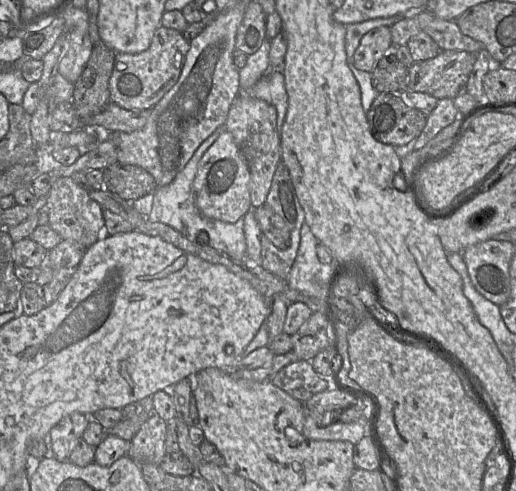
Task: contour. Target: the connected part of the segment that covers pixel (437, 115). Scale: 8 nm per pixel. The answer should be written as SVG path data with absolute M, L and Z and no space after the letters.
M439 99L436 107L427 115L427 123L421 134L406 146L394 146L400 158L411 151L423 148L443 128L455 121L460 115L453 99Z

